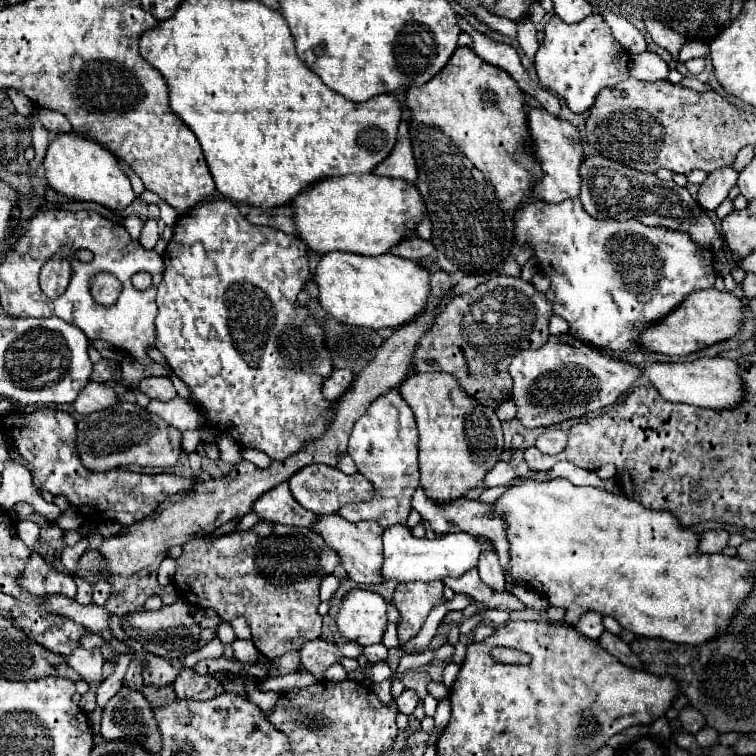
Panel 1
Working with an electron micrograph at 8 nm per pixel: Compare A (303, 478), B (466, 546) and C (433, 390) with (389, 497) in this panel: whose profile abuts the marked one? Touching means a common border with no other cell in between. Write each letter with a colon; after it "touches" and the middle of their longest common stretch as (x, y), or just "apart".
A: touches (361, 501)
B: touches (394, 524)
C: touches (417, 430)

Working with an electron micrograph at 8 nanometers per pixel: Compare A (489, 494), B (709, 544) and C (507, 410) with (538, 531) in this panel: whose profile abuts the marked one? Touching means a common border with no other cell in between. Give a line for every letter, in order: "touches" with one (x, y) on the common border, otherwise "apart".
A: touches (503, 493)
B: touches (705, 552)
C: apart

